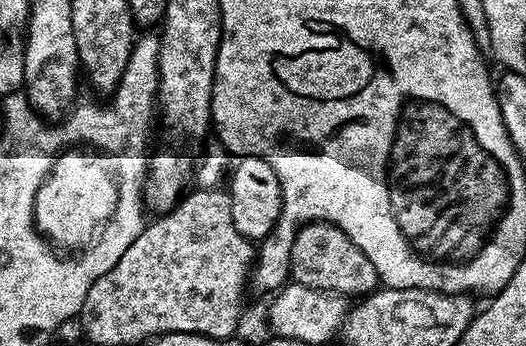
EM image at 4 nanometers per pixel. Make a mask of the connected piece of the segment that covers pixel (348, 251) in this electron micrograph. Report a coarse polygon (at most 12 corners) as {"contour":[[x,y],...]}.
{"contour":[[308,222],[294,236],[291,281],[367,296],[374,264],[342,228]]}

